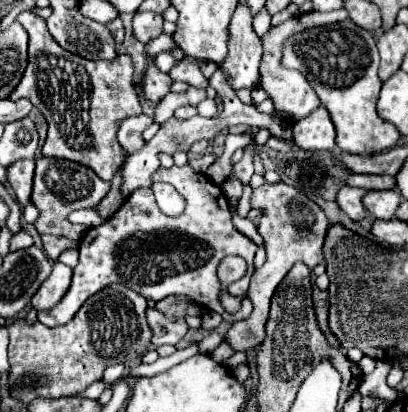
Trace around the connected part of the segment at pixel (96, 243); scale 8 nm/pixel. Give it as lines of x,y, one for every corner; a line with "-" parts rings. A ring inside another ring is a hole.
187,164
181,168
159,168
153,174
153,182
181,186
181,194
187,200
185,212
179,218
169,218
159,210
151,188
135,190
107,222
89,228
83,234
79,242
79,264
73,268
73,282
69,286
69,294
65,294
65,298
57,306
53,306
53,310
37,312
37,320
41,324
53,328
69,322
89,296
115,282
125,282
129,290
153,302
169,294
185,294
197,300
207,310
219,312
227,322
249,318
251,302
245,300
245,292
253,274
253,258
257,252
257,244
237,232
237,228
233,226
229,202
223,190
215,186
205,174
195,172
-
229,254
237,254
247,260
247,274
243,282
233,282
227,288
231,296
243,298
237,314
229,314
221,306
223,288
217,278
217,264

